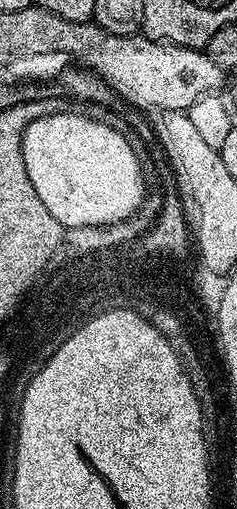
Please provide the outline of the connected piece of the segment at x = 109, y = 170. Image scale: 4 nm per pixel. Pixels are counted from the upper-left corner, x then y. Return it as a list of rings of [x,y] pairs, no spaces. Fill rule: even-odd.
[[[53,114],[35,119],[26,125],[21,140],[23,163],[27,169],[27,179],[35,187],[35,195],[45,200],[45,205],[61,217],[68,225],[99,223],[103,227],[113,227],[116,221],[125,221],[141,205],[147,188],[136,162],[136,155],[127,147],[127,140],[117,131],[111,131],[103,123],[81,114]]]

